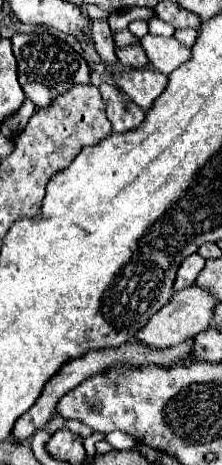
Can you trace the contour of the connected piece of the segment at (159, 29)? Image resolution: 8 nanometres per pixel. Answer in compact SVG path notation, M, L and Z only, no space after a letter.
M155 16L155 18L149 20L149 32L155 34L155 36L173 36L175 28L169 26L167 22L161 22L161 18Z

